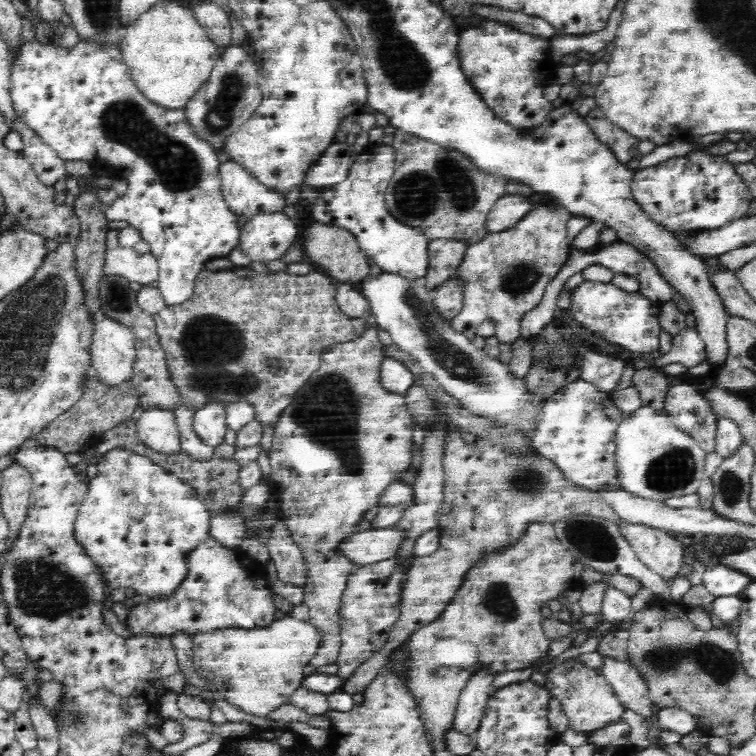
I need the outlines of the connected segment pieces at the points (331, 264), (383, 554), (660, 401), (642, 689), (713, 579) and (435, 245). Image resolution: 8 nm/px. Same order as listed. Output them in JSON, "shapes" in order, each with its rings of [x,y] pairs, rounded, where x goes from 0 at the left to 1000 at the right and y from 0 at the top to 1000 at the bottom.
{"shapes":[[[[418,292],[402,307],[402,328],[406,344],[422,358],[443,372],[474,376],[481,373],[488,364],[489,347],[487,339],[476,332],[472,316],[459,303]]],[[[489,698],[462,709],[448,728],[474,751],[525,735],[534,713],[533,698]]],[[[862,485],[841,489],[835,511],[845,516],[851,537],[878,545],[880,524],[885,509],[877,491]]],[[[796,870],[798,880],[794,889],[812,911],[825,938],[836,939],[857,958],[857,952],[866,944],[862,943],[864,931],[857,925],[857,906],[852,898],[844,893],[844,888],[831,874]]],[[[952,745],[933,751],[927,767],[934,780],[946,791],[979,788],[989,771],[996,769],[984,757]]],[[[587,316],[569,319],[566,325],[569,352],[560,372],[563,380],[575,384],[591,373],[611,348],[618,328],[619,323],[614,319]]]]}

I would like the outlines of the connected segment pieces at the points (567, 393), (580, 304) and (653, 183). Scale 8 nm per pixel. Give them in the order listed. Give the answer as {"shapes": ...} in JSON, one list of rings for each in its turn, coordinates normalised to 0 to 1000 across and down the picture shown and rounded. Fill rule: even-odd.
{"shapes":[[[[769,500],[746,509],[718,530],[716,557],[702,574],[702,590],[730,610],[749,635],[782,649],[819,646],[815,634],[813,571],[824,557],[802,520]]],[[[774,372],[755,386],[755,413],[759,423],[796,447],[833,463],[862,467],[870,464],[873,405],[854,397],[844,388],[828,388],[812,376]]],[[[927,200],[840,225],[835,247],[840,266],[854,284],[890,310],[921,310],[958,300],[984,287],[997,263],[970,216],[963,216],[958,205]]]]}

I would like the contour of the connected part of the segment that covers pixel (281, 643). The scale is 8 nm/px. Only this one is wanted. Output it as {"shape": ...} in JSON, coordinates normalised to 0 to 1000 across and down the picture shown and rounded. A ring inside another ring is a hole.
{"shape":[[[377,813],[374,817],[364,819],[360,825],[356,825],[352,831],[286,831],[286,833],[278,833],[278,836],[259,836],[253,840],[254,851],[254,873],[258,886],[271,898],[280,905],[287,915],[296,918],[298,926],[308,931],[313,938],[325,942],[325,944],[333,944],[333,947],[354,948],[357,943],[366,939],[374,931],[382,929],[386,917],[398,909],[398,902],[402,897],[402,884],[405,878],[411,874],[411,870],[422,860],[426,852],[427,841],[423,839],[422,831],[418,831],[410,821],[399,823],[385,813]]]}

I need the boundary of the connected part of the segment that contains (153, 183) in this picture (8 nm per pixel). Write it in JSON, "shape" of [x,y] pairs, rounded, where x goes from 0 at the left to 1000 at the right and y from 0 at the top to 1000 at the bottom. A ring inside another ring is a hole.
{"shape":[[[28,50],[26,61],[19,63],[21,69],[15,69],[12,61],[8,58],[8,73],[11,73],[11,83],[13,83],[13,114],[11,114],[11,120],[13,120],[20,155],[26,163],[32,163],[34,168],[45,173],[58,187],[58,190],[70,196],[83,213],[114,212],[114,214],[124,214],[127,212],[130,217],[146,220],[148,225],[159,225],[161,235],[167,233],[167,254],[157,258],[147,271],[139,274],[140,291],[143,295],[151,294],[151,291],[167,291],[175,302],[180,302],[188,310],[188,317],[197,324],[196,335],[206,341],[210,353],[208,381],[214,389],[220,403],[234,405],[242,402],[258,386],[257,374],[262,362],[271,356],[271,351],[278,344],[302,340],[307,331],[316,327],[317,304],[315,303],[315,298],[312,298],[315,295],[313,286],[302,275],[292,253],[290,220],[295,209],[286,204],[286,200],[275,193],[272,187],[265,185],[254,176],[242,143],[234,143],[233,146],[217,143],[196,132],[184,120],[184,116],[172,101],[171,87],[164,82],[160,63],[157,62],[159,57],[130,56],[120,52],[119,54],[103,56],[95,66],[79,63],[73,57],[74,54],[71,54],[71,58],[56,58],[50,52],[37,56],[37,53]]]}

